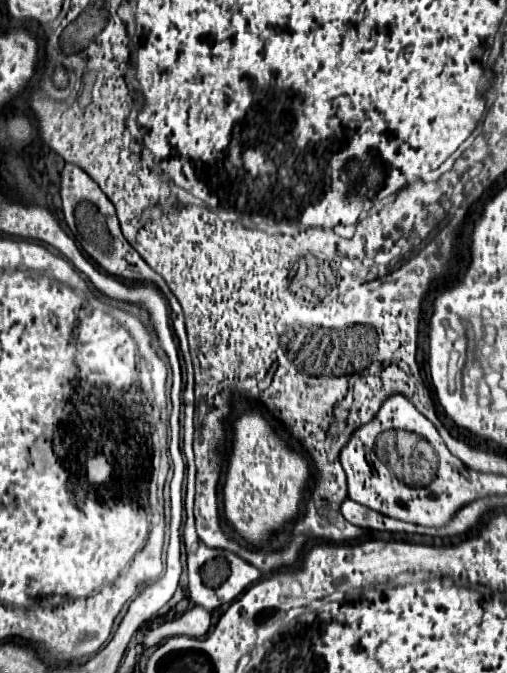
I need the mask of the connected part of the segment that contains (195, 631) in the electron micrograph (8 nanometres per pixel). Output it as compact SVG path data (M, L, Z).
M191 608L187 610L181 618L167 622L155 630L151 630L145 636L145 646L147 648L157 648L161 642L165 642L171 636L191 636L191 638L203 638L209 632L211 626L211 616L205 608Z

